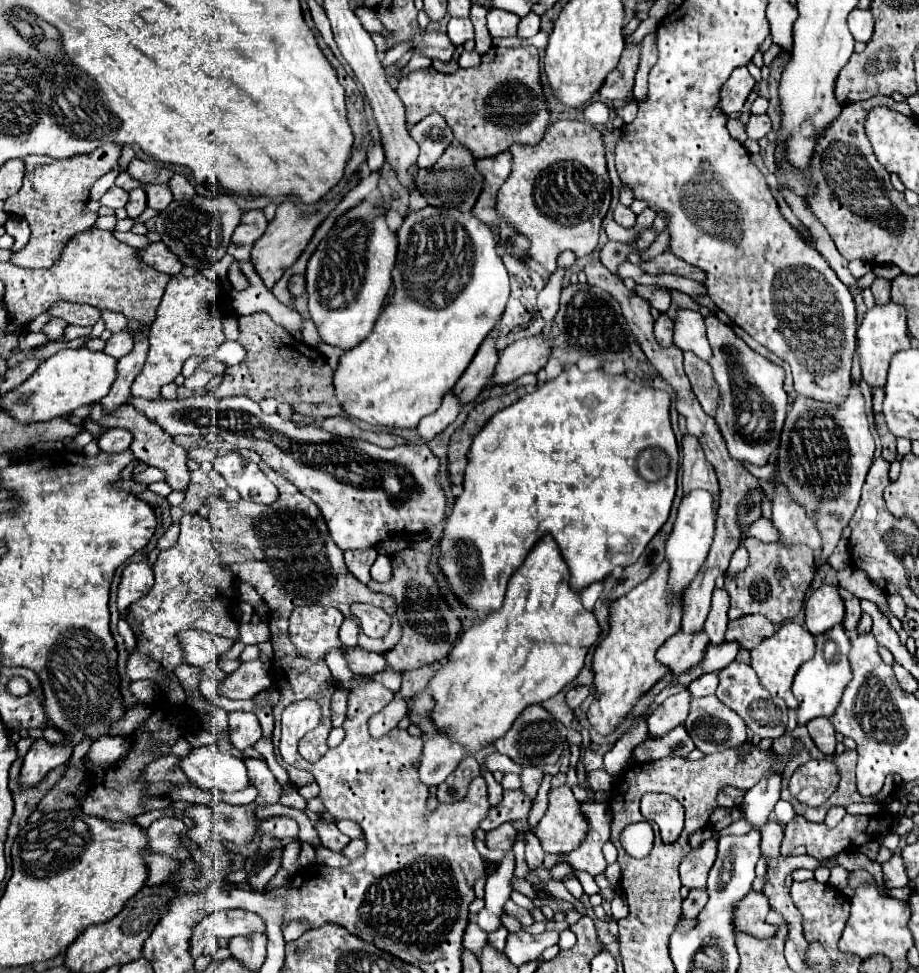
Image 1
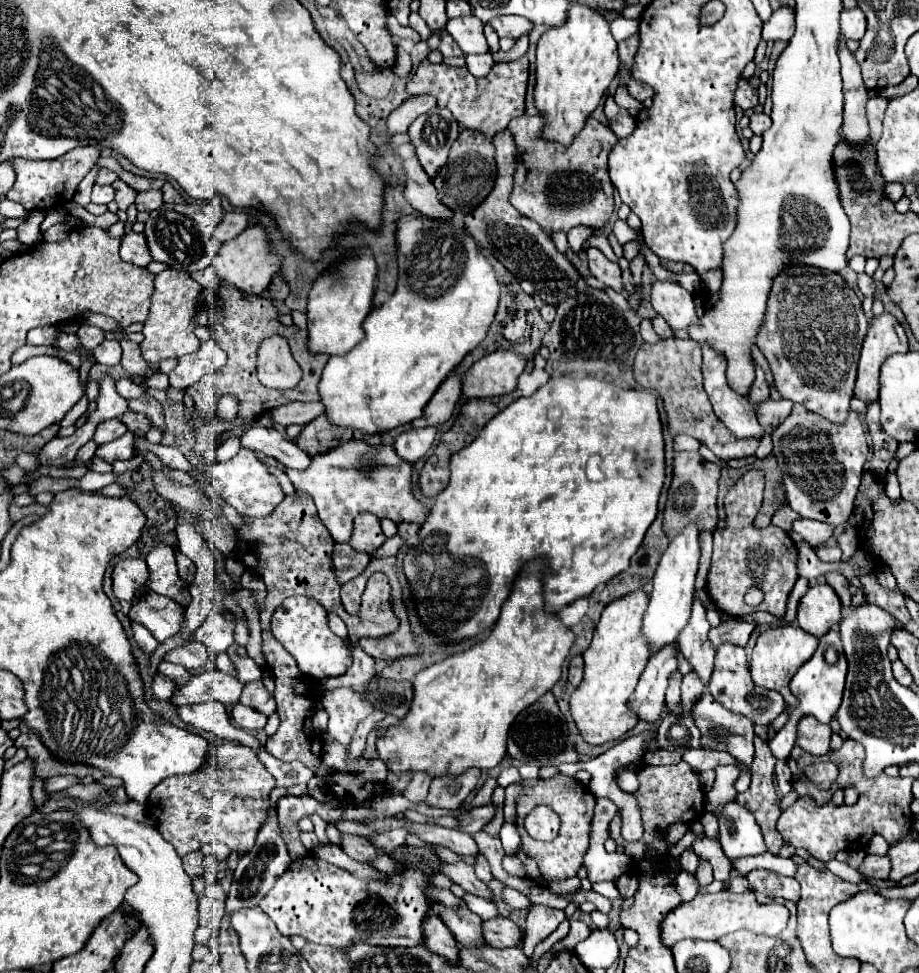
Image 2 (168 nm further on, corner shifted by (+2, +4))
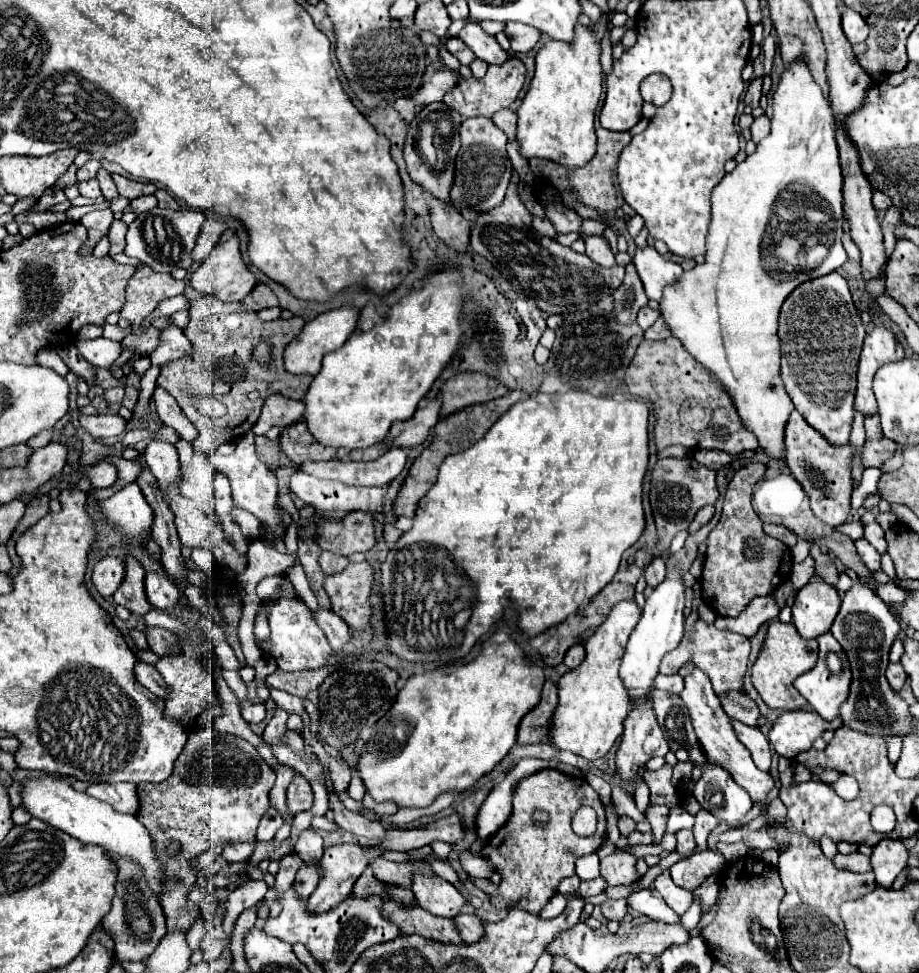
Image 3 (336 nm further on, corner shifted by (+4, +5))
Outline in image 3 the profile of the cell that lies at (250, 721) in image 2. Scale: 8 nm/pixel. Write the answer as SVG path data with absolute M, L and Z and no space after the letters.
M245 705L241 715L247 723L261 723L265 719L265 705Z

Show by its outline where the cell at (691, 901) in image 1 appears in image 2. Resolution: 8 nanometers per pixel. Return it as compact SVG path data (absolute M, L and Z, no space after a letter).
M701 860L697 872L695 872L695 878L699 882L699 888L705 888L713 882L713 870L711 870L711 864L707 860Z

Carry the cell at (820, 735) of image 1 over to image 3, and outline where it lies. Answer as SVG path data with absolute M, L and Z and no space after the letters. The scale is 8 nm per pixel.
M785 711L783 715L779 715L771 729L769 729L769 741L771 745L775 747L775 751L781 755L781 757L789 757L789 759L795 759L799 753L807 751L813 747L813 741L817 737L821 737L821 733L829 729L827 727L827 721L817 717L817 713L813 711Z

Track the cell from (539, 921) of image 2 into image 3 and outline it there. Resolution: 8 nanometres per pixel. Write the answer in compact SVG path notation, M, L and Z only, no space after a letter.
M557 893L555 897L551 897L551 901L545 905L545 909L543 909L543 919L553 919L553 917L557 917L557 915L561 915L563 913L563 909L565 909L565 897L561 895L561 893Z

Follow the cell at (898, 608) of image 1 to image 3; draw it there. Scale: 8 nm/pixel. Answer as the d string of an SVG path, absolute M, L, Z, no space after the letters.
M857 539L857 541L855 541L855 547L857 547L857 551L859 551L861 561L865 563L865 567L867 567L869 571L881 569L881 555L877 553L877 549L875 549L867 539Z

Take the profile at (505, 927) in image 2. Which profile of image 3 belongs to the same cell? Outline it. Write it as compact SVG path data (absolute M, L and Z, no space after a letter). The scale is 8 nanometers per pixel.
M457 915L453 923L465 943L475 943L483 937L483 919L477 915Z

